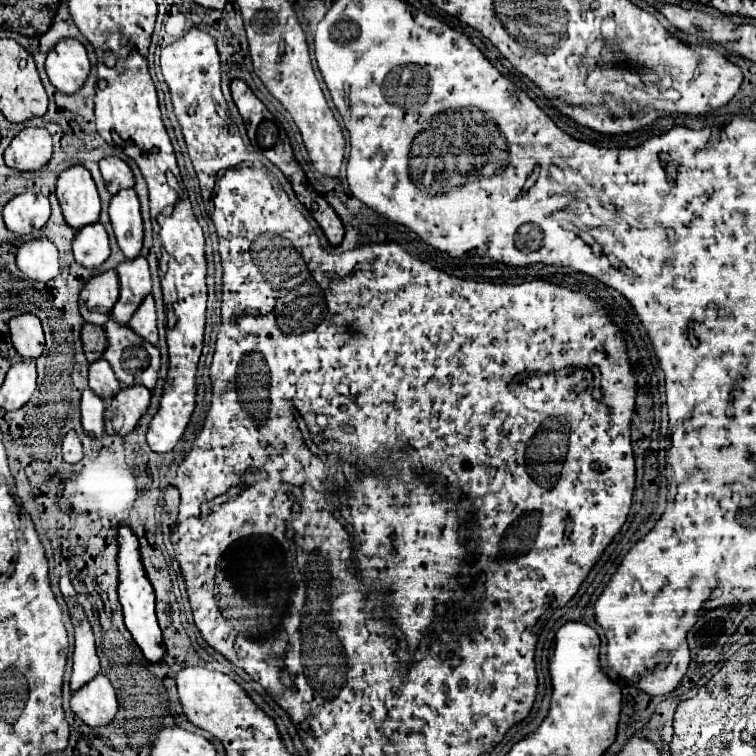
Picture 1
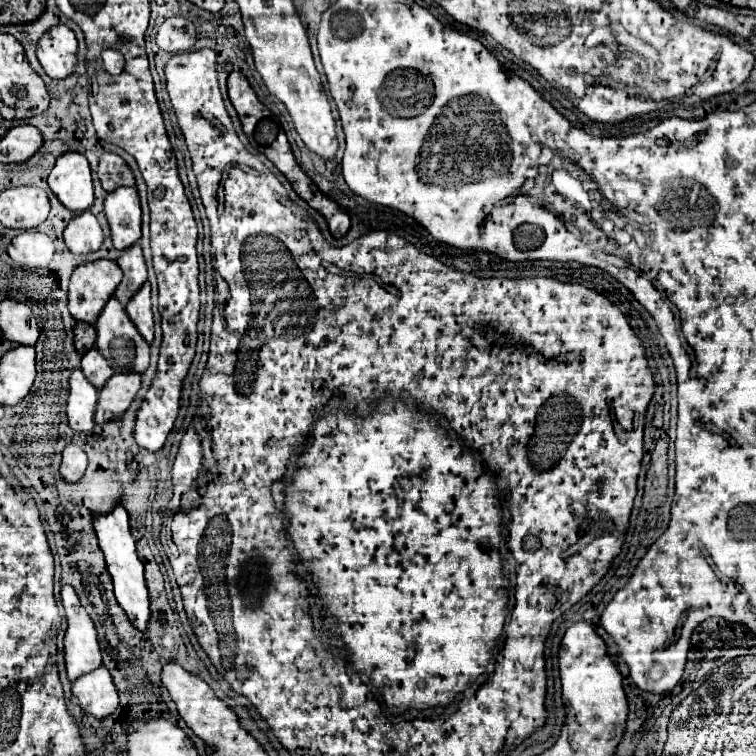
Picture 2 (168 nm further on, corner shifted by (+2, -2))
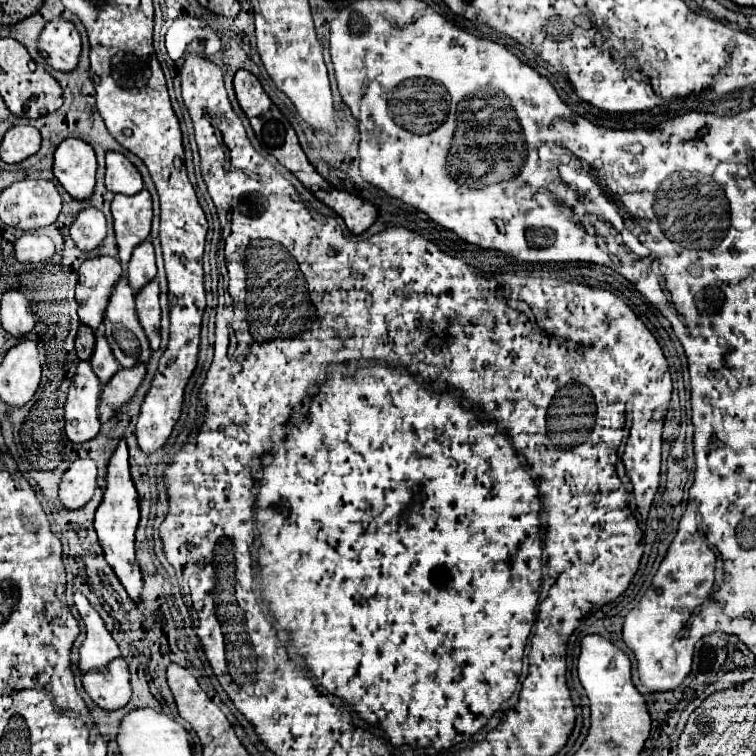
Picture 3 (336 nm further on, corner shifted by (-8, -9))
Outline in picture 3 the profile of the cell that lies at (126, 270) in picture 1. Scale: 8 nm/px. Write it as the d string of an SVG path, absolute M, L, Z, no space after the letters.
M146 239L138 249L134 249L132 259L128 263L128 279L132 289L144 287L148 281L156 277L156 263L154 263L154 247Z

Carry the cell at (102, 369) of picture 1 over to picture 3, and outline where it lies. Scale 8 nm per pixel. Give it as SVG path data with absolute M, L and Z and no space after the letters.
M102 327L96 329L94 333L96 333L96 349L90 357L90 365L92 365L94 373L98 375L100 383L108 383L110 377L120 369L120 365L112 355L112 349L110 349L104 333L102 333Z

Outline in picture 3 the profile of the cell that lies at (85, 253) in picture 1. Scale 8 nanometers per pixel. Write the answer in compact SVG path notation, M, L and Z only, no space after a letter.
M86 207L70 225L70 235L80 251L92 251L106 237L104 213L96 207Z

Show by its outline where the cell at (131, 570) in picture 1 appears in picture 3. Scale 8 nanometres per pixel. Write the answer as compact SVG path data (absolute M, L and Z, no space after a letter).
M120 439L116 451L112 453L110 461L108 461L108 473L106 473L106 489L104 489L104 499L96 511L96 519L94 519L94 527L98 533L98 541L100 547L104 549L104 557L108 561L108 565L114 569L114 573L118 575L120 583L124 585L124 589L128 591L128 595L140 603L138 595L142 591L142 573L140 567L136 563L136 555L134 555L134 533L140 521L140 509L138 509L138 493L134 489L134 483L130 479L130 467L128 467L128 449L126 449L126 441Z

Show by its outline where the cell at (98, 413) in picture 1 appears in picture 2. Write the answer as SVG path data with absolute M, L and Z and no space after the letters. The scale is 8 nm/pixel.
M82 370L70 376L70 396L68 396L68 424L74 432L92 432L94 410L98 402L98 390L84 378Z

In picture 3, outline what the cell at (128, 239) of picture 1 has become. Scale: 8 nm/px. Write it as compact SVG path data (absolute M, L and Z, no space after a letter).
M142 189L132 197L114 195L112 217L114 217L114 233L118 243L118 257L122 267L126 269L134 247L140 245L150 233L150 221L152 221L150 193Z

